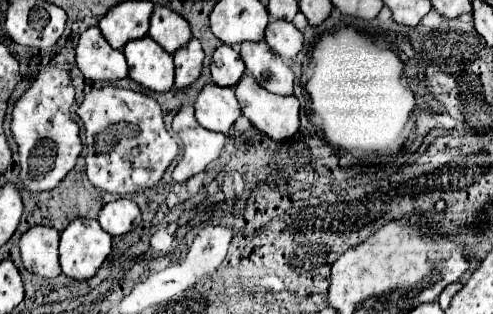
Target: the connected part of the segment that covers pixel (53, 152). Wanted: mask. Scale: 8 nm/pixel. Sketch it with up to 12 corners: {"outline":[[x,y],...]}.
{"outline":[[44,67],[14,105],[18,183],[50,191],[82,145],[68,71]]}

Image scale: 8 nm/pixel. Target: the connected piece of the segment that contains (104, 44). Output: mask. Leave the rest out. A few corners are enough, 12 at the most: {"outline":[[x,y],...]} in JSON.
{"outline":[[98,27],[80,35],[76,65],[90,81],[128,77],[124,53]]}

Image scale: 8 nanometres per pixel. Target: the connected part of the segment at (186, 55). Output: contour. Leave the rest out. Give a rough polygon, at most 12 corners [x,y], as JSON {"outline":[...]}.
{"outline":[[198,39],[174,53],[176,87],[200,77],[204,51]]}

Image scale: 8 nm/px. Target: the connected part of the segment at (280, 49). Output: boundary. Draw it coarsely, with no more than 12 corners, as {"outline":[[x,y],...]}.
{"outline":[[272,19],[266,43],[284,59],[302,51],[302,33]]}

